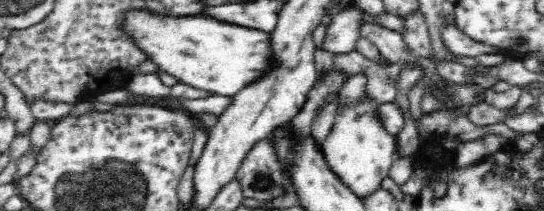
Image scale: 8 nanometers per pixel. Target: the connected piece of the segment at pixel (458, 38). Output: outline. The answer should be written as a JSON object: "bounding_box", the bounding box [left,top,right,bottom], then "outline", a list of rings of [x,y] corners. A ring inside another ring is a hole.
{"bounding_box":[440,23,507,57],"outline":[[[453,23],[443,24],[440,32],[445,45],[456,55],[477,57],[477,55],[485,53],[485,55],[503,55],[505,57],[507,53],[507,51],[497,49],[482,41],[471,39]]]}

